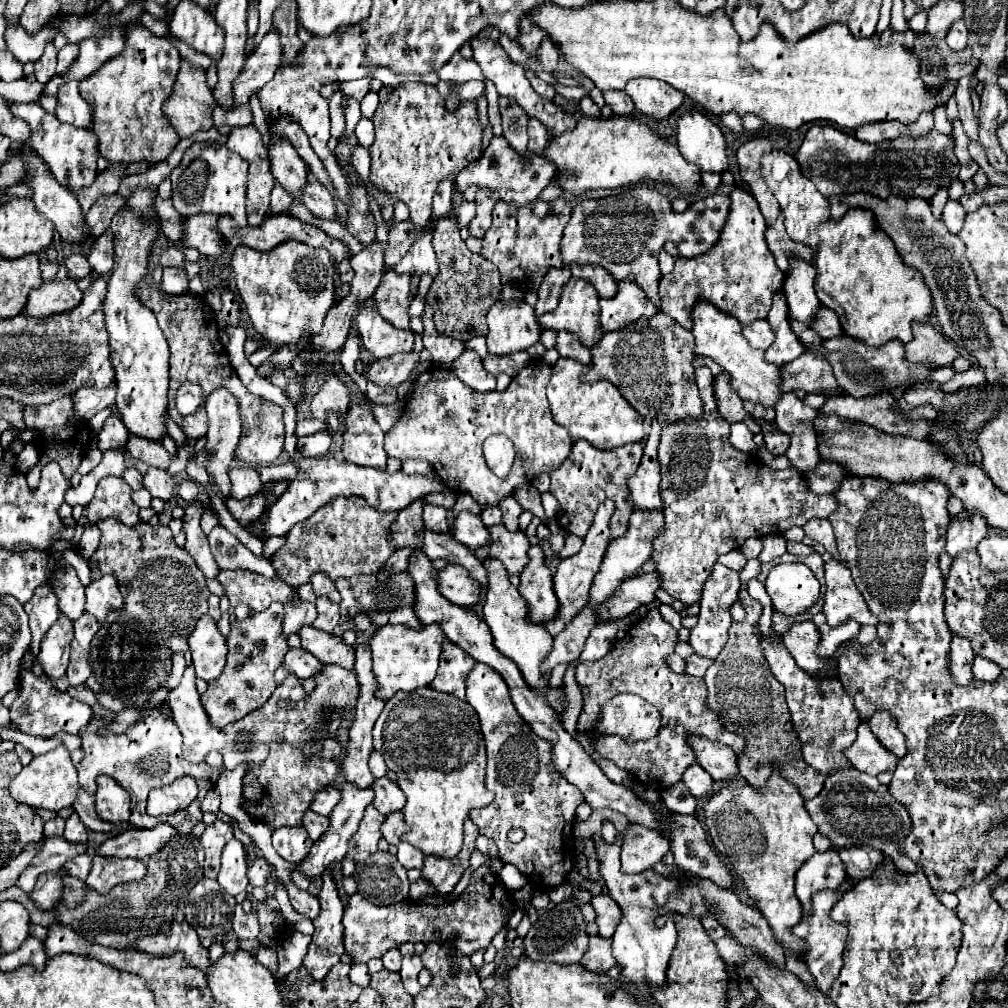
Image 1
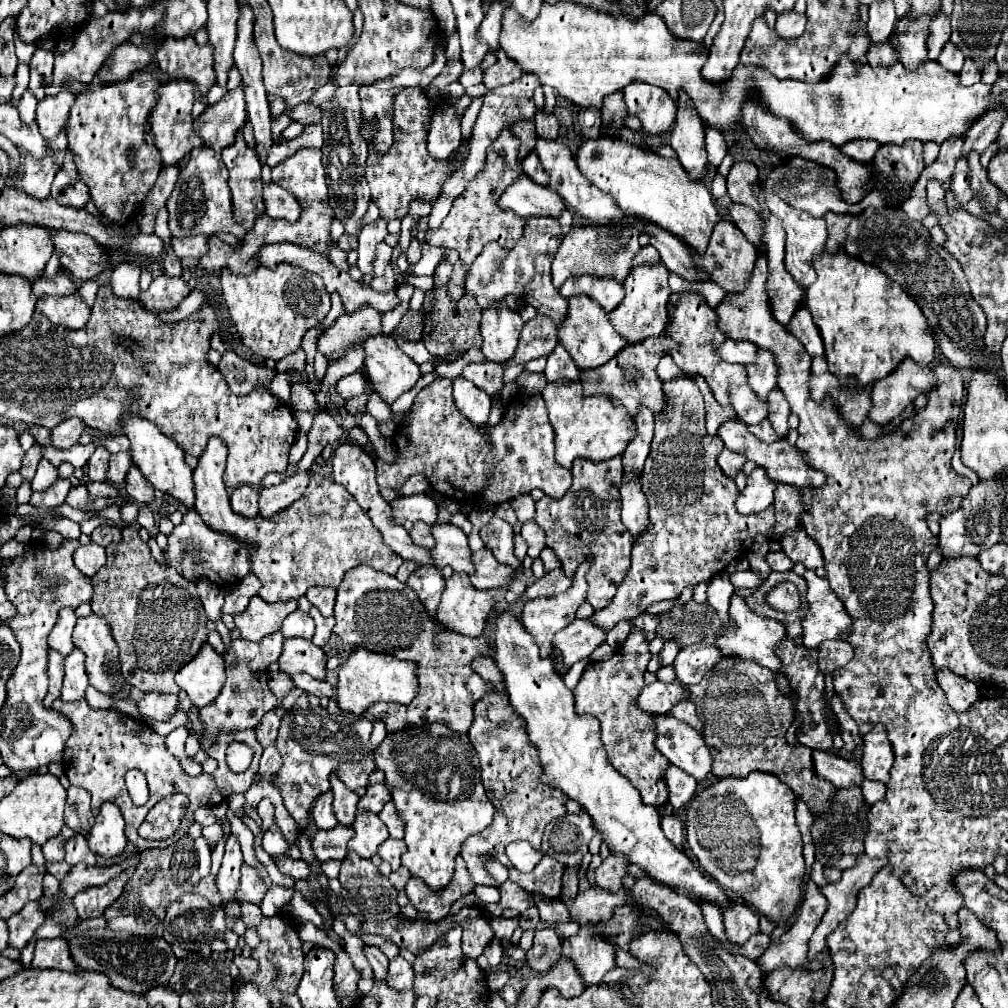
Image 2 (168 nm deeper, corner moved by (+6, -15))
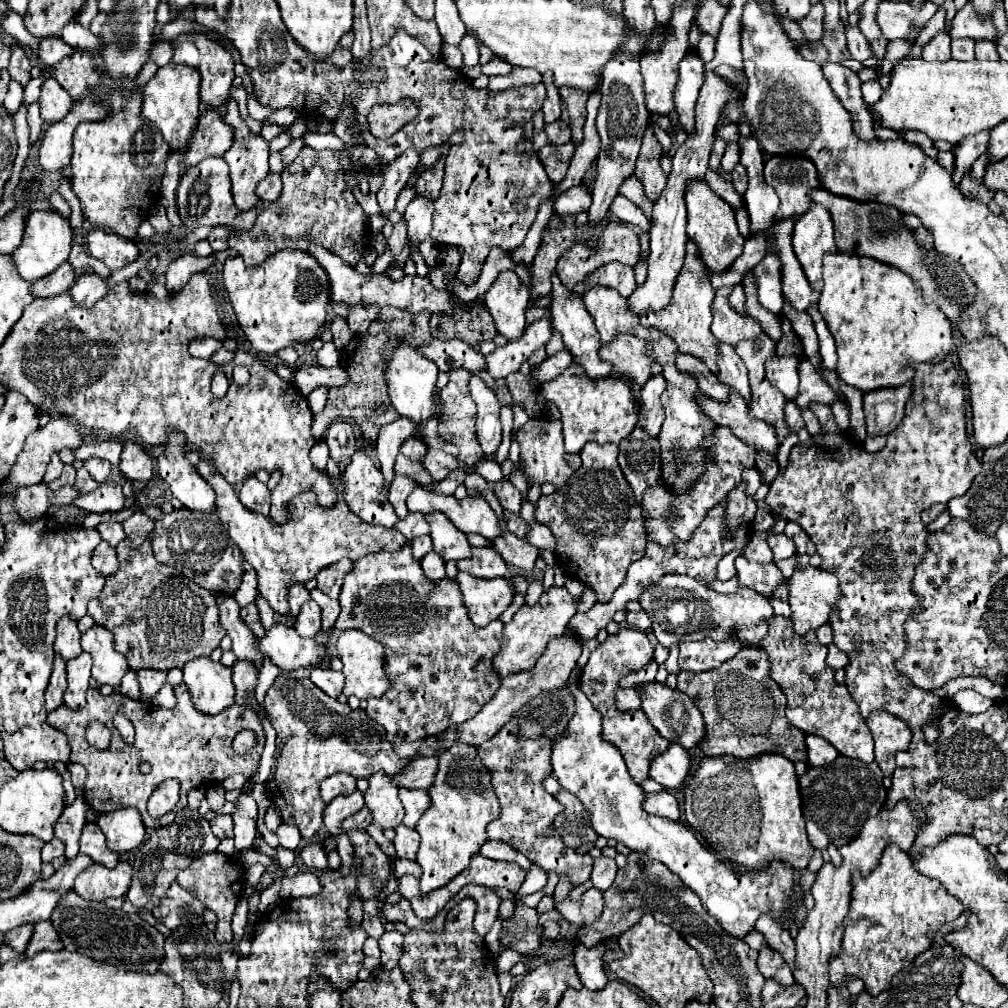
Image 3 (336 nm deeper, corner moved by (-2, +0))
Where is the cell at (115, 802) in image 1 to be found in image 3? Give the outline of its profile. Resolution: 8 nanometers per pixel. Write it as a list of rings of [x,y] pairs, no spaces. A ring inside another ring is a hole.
[[[117,808],[101,814],[97,824],[107,838],[107,846],[119,854],[137,848],[145,838],[145,826],[137,808]]]

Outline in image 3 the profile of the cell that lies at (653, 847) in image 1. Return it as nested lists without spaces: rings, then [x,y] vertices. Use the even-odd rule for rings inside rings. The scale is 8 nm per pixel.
[[[599,856],[593,862],[593,872],[591,872],[591,882],[597,890],[607,890],[613,880],[615,880],[615,872],[617,872],[617,864],[615,858],[607,858],[607,856]]]

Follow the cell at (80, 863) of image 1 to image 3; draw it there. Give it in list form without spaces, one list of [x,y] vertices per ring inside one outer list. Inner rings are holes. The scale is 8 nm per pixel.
[[[53,838],[51,842],[47,842],[47,844],[43,846],[43,850],[41,850],[41,858],[43,858],[43,862],[51,862],[53,858],[63,856],[63,852],[65,852],[65,844],[63,844],[61,840]]]

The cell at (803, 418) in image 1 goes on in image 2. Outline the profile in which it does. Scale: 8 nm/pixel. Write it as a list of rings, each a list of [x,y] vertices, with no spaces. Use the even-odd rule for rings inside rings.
[[[779,389],[769,393],[769,421],[773,421],[773,429],[777,435],[787,435],[787,419],[789,419],[789,403],[785,403],[785,395]]]

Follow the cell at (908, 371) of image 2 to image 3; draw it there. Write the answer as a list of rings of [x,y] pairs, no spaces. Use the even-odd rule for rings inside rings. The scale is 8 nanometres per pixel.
[[[911,380],[897,388],[877,388],[873,392],[865,392],[863,408],[867,420],[867,434],[873,436],[893,432],[905,416],[905,402],[909,400],[911,392]]]

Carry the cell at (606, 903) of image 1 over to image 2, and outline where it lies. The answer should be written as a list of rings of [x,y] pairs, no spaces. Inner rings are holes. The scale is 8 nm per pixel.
[[[583,925],[577,935],[563,941],[561,957],[577,963],[585,987],[599,985],[603,975],[615,967],[615,949],[601,935],[589,935],[589,925]]]

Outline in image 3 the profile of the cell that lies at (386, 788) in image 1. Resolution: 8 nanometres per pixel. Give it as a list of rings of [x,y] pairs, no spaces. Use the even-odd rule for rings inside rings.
[[[399,788],[399,798],[405,806],[405,818],[403,824],[409,828],[415,828],[417,820],[429,806],[429,796],[425,790],[409,790],[409,788]]]

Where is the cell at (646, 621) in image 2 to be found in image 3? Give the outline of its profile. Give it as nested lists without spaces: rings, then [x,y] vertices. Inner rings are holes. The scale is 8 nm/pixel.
[[[641,610],[641,612],[627,612],[627,624],[635,626],[635,628],[639,628],[643,632],[647,632],[651,628],[651,620],[649,620],[645,610]]]

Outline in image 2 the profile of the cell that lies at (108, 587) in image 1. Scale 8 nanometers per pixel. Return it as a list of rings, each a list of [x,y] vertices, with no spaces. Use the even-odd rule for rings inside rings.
[[[97,615],[79,619],[73,631],[73,643],[85,655],[89,685],[105,695],[119,693],[123,689],[119,651],[107,621]],[[111,675],[115,675],[115,679],[111,679]]]

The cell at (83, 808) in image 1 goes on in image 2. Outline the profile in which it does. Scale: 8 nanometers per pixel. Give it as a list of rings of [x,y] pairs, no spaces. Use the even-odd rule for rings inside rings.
[[[69,787],[67,789],[67,805],[65,805],[65,825],[71,829],[79,829],[85,835],[95,823],[91,812],[91,797],[85,789]]]

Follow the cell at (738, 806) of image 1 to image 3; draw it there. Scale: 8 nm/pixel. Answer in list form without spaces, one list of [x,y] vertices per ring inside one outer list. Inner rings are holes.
[[[761,754],[749,760],[737,760],[735,756],[703,758],[699,770],[685,784],[683,810],[687,824],[695,832],[699,832],[721,858],[727,858],[749,872],[765,870],[773,860],[791,864],[795,870],[803,870],[807,868],[813,856],[813,846],[807,840],[805,832],[801,792],[795,766],[781,754]]]

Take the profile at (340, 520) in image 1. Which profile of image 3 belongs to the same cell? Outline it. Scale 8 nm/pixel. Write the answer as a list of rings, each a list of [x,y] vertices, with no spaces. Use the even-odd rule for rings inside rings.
[[[203,458],[197,466],[197,472],[213,486],[217,492],[217,510],[215,514],[223,524],[229,526],[231,540],[241,548],[245,560],[255,568],[259,576],[259,594],[265,596],[265,600],[271,604],[273,610],[285,614],[287,612],[287,592],[293,584],[305,584],[317,576],[317,572],[341,558],[357,560],[371,552],[397,552],[401,550],[407,540],[399,530],[393,528],[381,528],[363,522],[359,516],[355,516],[349,510],[349,504],[345,502],[345,484],[343,474],[329,476],[331,484],[337,492],[337,502],[331,508],[325,508],[317,502],[317,494],[313,490],[299,492],[289,504],[287,504],[287,522],[273,524],[271,516],[261,516],[257,512],[245,510],[245,506],[239,502],[235,488],[215,470],[213,462]]]

